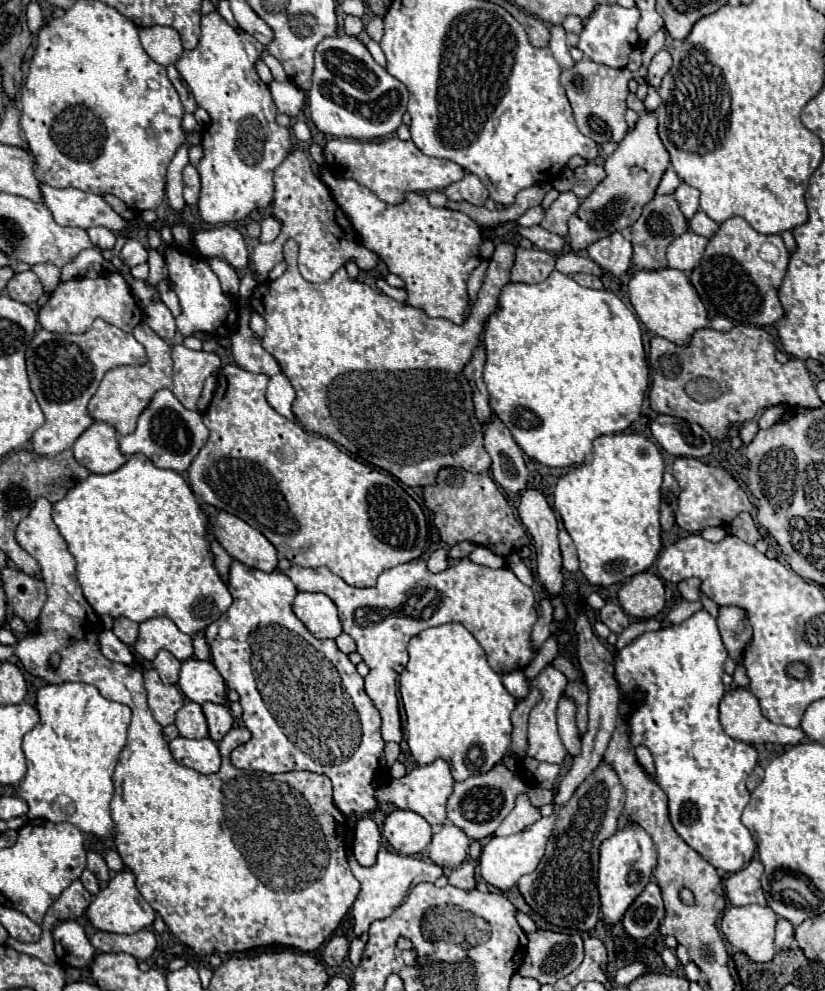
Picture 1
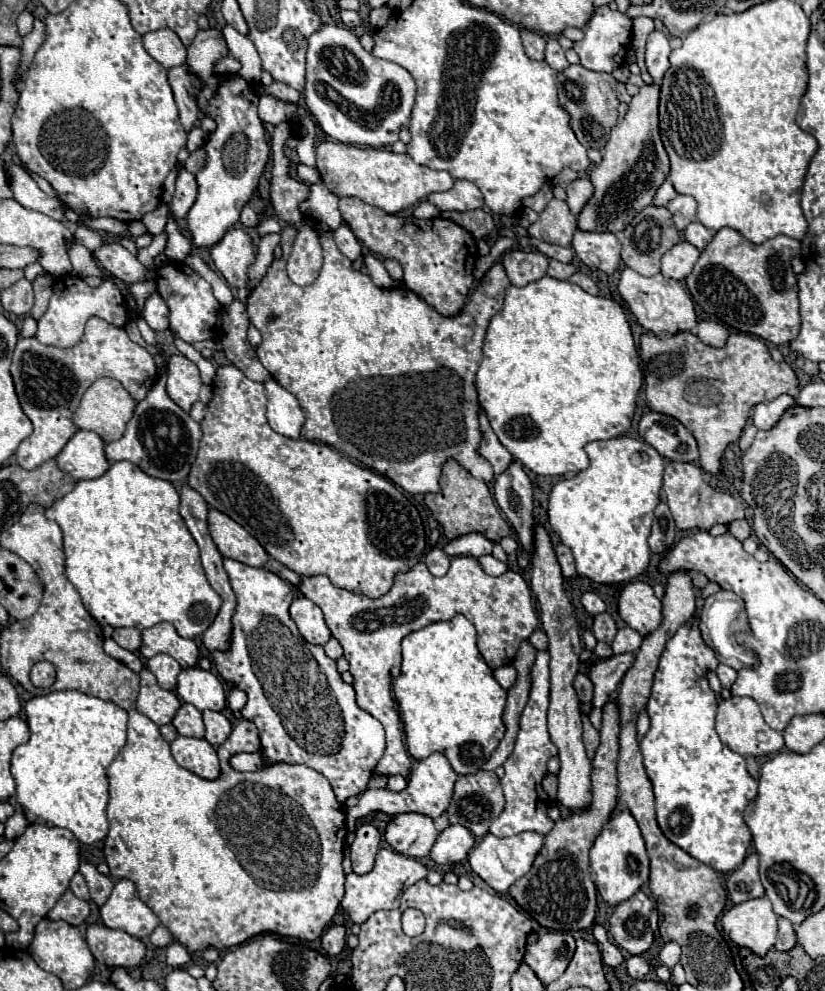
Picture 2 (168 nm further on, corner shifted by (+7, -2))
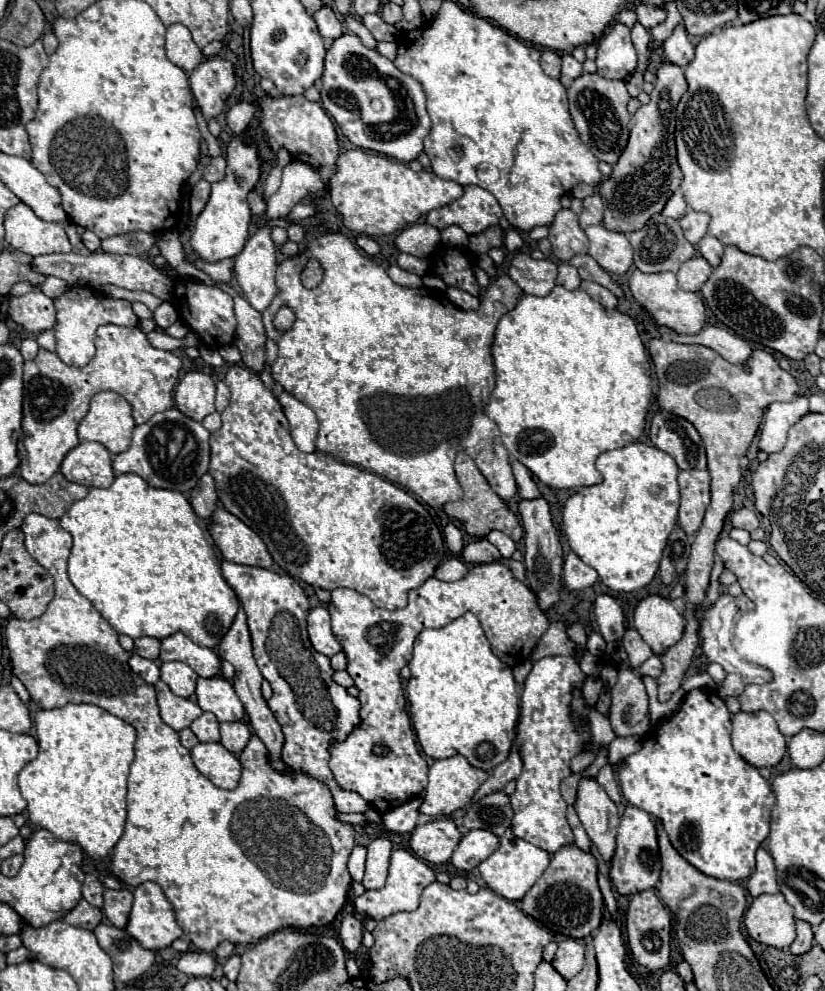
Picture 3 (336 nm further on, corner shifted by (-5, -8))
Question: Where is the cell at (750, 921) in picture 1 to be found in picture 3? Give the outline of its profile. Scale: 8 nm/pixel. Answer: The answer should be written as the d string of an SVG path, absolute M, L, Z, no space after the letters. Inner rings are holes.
M783 893L755 897L745 913L745 927L755 941L777 949L789 949L795 941L793 907L785 901Z

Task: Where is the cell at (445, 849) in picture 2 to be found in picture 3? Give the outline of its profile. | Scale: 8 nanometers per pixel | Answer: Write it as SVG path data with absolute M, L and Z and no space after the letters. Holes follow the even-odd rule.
M483 829L469 831L457 845L457 849L451 857L451 863L457 869L471 871L481 861L485 861L491 853L495 853L497 847L499 847L499 837L495 837L495 833L487 833Z

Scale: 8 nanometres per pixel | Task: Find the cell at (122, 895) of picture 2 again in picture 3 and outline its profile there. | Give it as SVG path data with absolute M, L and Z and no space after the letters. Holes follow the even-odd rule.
M147 881L139 885L133 895L135 901L125 931L131 933L145 949L165 949L175 939L183 937L183 929L175 921L175 909L157 883Z

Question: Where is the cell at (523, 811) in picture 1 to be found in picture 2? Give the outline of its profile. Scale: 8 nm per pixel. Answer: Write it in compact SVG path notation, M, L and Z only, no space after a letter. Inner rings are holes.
M539 651L535 665L531 669L531 693L521 713L515 749L503 765L505 777L501 779L501 785L505 793L505 809L489 829L489 833L493 833L495 837L511 837L523 831L535 831L547 835L553 827L553 821L547 817L549 799L541 787L541 781L547 775L547 761L551 757L557 757L557 747L549 739L547 731L547 705L549 705L549 653Z

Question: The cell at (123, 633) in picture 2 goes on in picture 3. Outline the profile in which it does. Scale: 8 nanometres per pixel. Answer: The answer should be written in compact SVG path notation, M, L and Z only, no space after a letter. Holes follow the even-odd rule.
M139 637L135 639L135 653L145 657L145 659L157 659L159 657L159 647L161 647L161 641L155 639L155 637Z

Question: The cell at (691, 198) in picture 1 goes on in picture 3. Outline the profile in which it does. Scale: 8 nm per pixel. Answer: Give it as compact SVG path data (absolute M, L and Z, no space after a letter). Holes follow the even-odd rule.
M689 209L683 219L679 219L679 225L683 229L683 235L687 237L687 241L691 241L691 245L697 245L705 237L709 219L711 217L707 213L697 213L693 209Z

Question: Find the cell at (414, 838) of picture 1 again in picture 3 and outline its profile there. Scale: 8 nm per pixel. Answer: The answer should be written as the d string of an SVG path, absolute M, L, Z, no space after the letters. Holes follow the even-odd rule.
M435 819L415 827L409 845L415 851L415 855L419 855L421 859L433 865L439 865L451 859L459 841L461 841L461 833L455 821Z

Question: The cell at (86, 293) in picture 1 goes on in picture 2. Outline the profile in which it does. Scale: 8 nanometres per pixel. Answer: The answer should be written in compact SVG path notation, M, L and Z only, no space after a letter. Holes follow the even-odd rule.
M67 275L53 283L53 297L49 301L49 309L39 319L37 339L45 345L55 347L73 347L83 337L83 327L89 317L101 317L115 327L125 327L129 323L129 309L121 295L121 289L113 281L103 281L99 287L89 287L81 277Z

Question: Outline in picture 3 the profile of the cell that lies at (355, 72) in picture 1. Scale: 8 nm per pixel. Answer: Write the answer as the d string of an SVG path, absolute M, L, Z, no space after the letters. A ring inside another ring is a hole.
M345 33L333 41L333 47L325 57L325 71L321 77L321 101L327 113L337 121L343 135L357 147L383 153L401 163L411 163L423 153L423 139L431 131L431 119L425 109L425 93L421 85L411 77L401 73L393 61L367 49L361 39L353 33Z

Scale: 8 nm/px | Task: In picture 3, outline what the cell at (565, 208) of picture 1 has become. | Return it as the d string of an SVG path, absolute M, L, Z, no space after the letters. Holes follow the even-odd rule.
M561 209L551 227L549 227L549 241L553 247L553 255L561 261L569 261L573 255L587 253L587 235L579 227L577 215L571 209Z

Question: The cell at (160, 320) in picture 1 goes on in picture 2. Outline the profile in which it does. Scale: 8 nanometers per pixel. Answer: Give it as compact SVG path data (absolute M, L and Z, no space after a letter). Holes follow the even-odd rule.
M153 293L147 303L145 303L145 311L143 311L143 317L147 321L147 325L153 329L153 331L167 331L169 329L169 309L167 309L167 303L161 299L159 293Z

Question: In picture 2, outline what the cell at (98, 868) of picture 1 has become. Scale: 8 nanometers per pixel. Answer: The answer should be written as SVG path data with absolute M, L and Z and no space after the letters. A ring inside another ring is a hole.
M81 863L81 869L79 869L79 871L83 873L83 877L85 877L87 885L89 885L91 899L93 899L97 905L103 905L103 903L107 901L111 889L113 889L113 881L111 881L109 877L101 875L101 873L97 871L97 867L91 865L91 863Z

